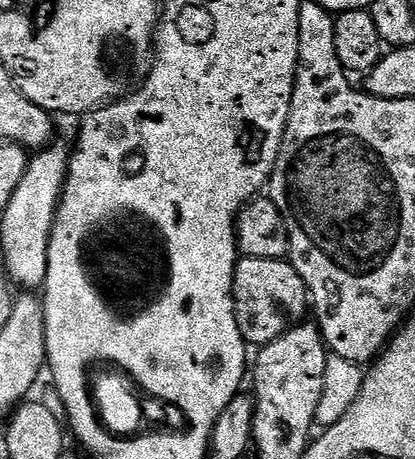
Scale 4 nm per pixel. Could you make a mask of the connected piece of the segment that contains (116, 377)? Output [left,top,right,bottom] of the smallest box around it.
[83,358,182,442]

